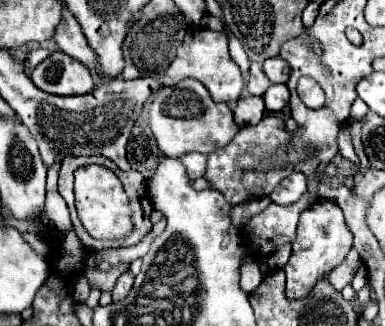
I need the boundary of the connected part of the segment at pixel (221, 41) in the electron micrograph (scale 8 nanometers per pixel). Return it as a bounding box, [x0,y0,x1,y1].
[162,28,244,102]

